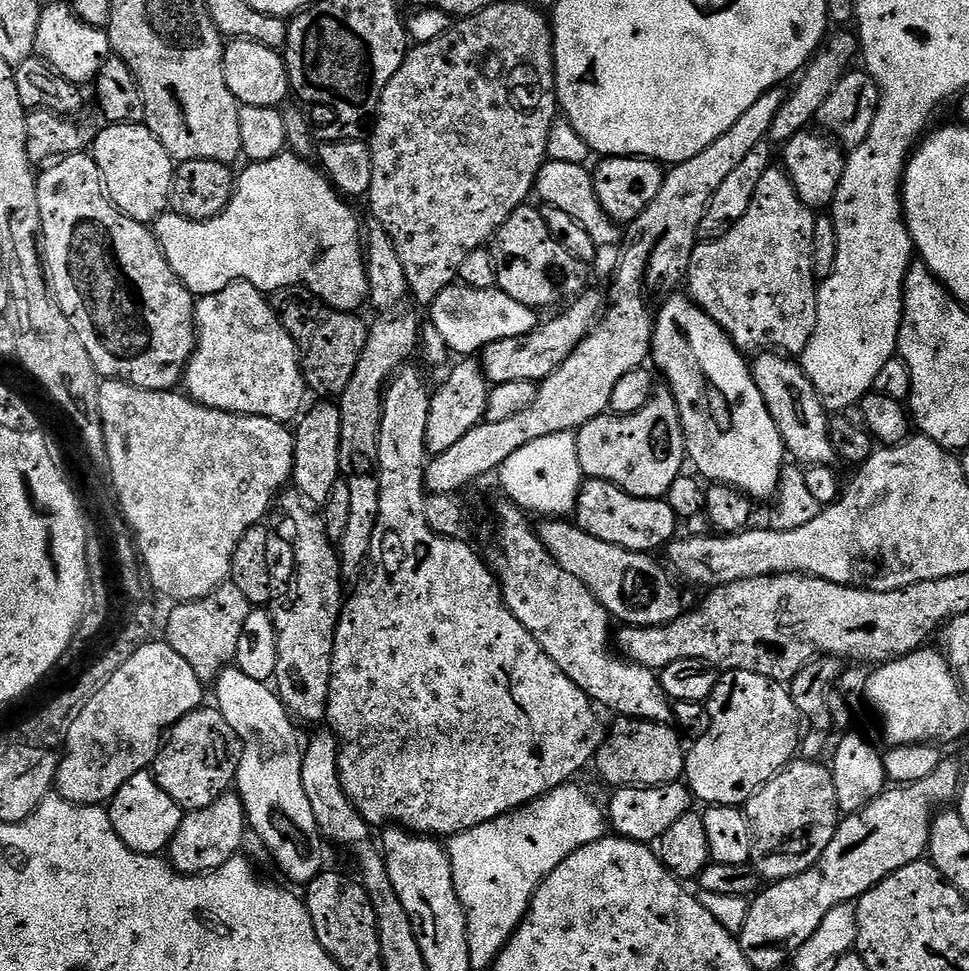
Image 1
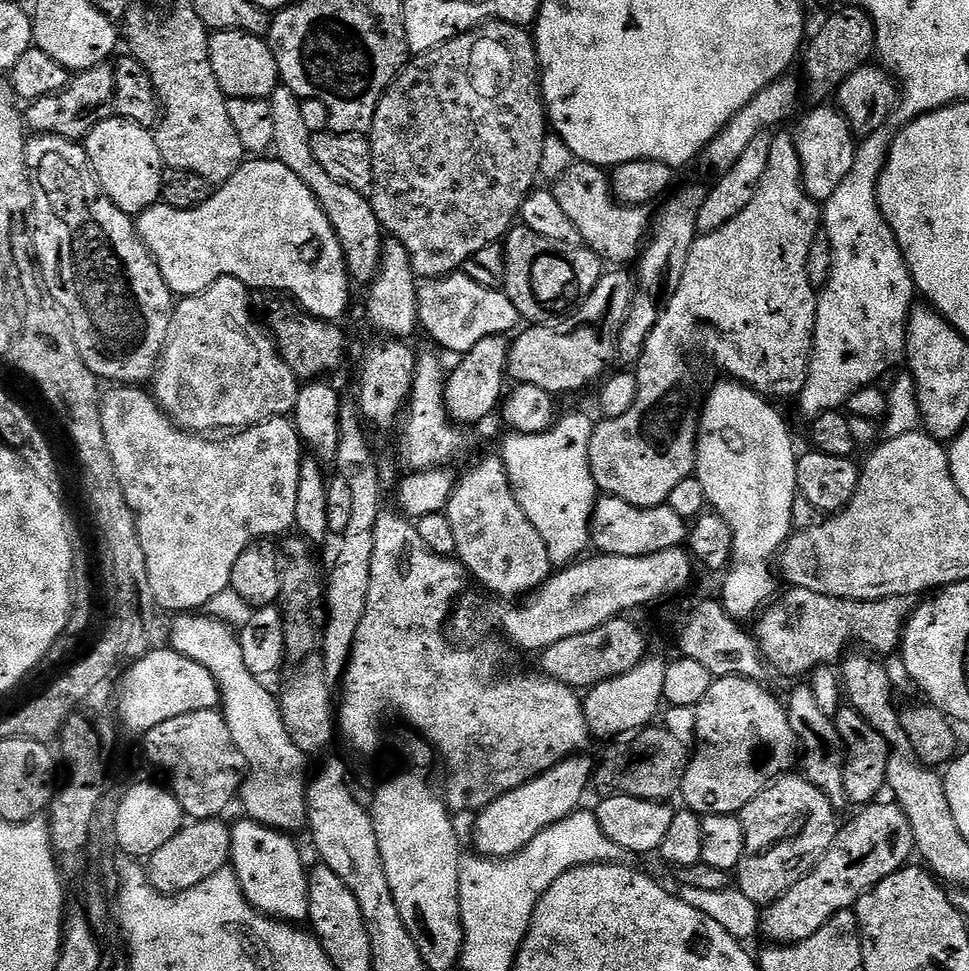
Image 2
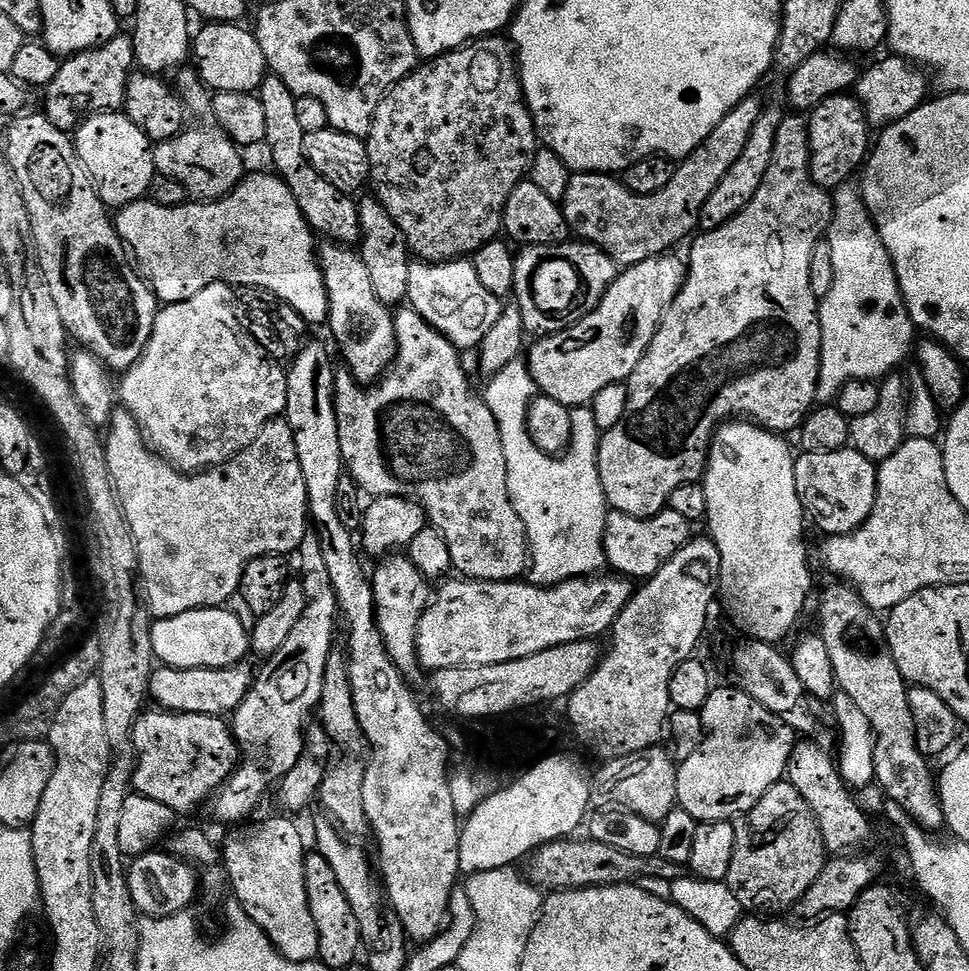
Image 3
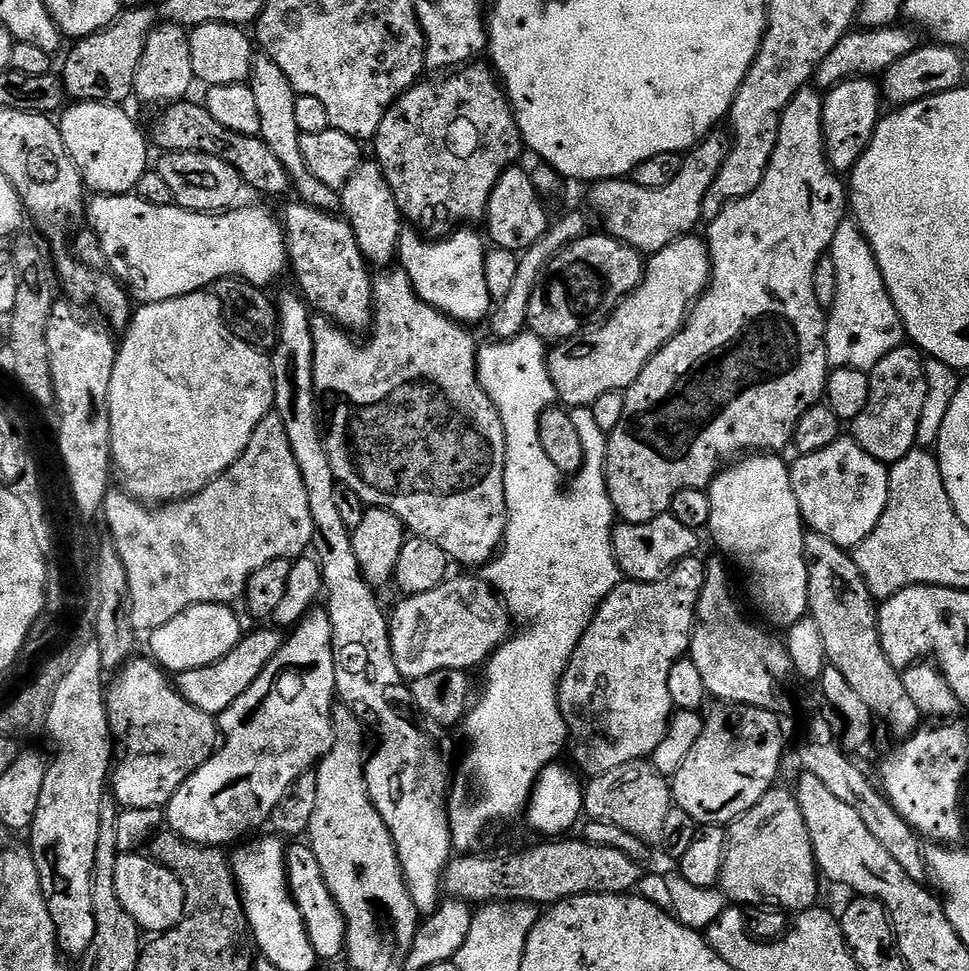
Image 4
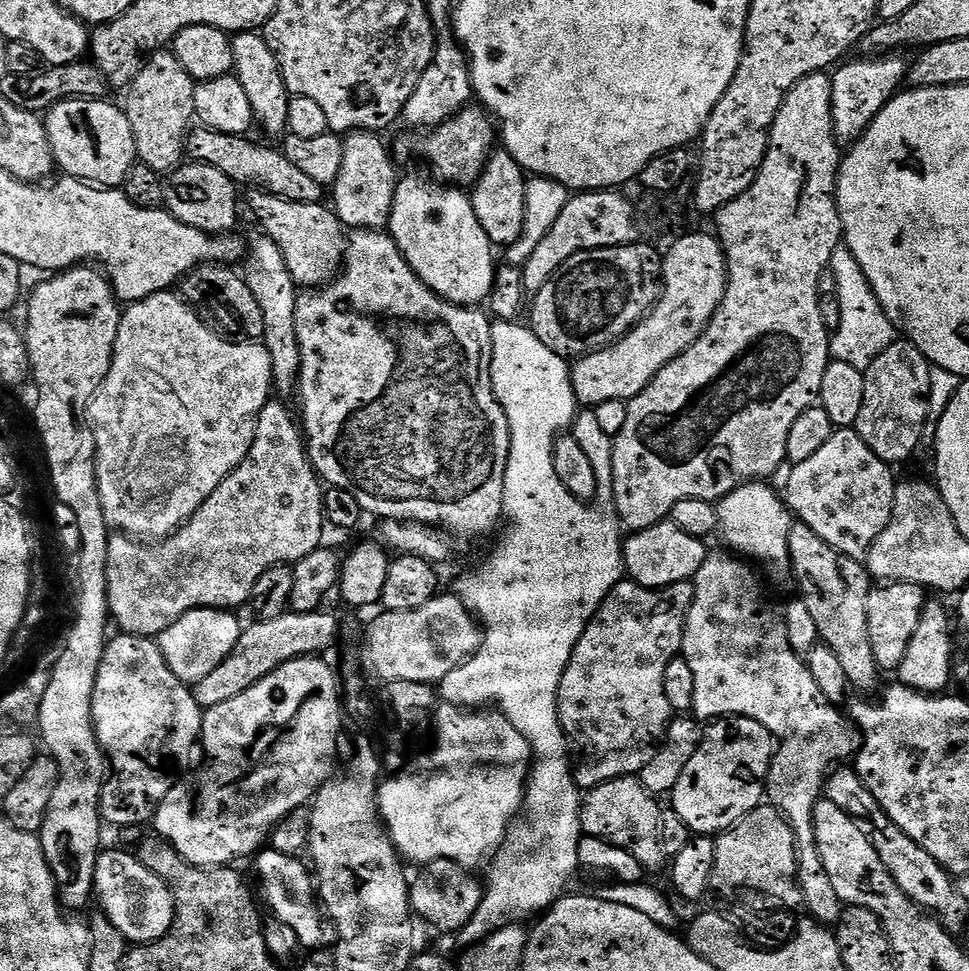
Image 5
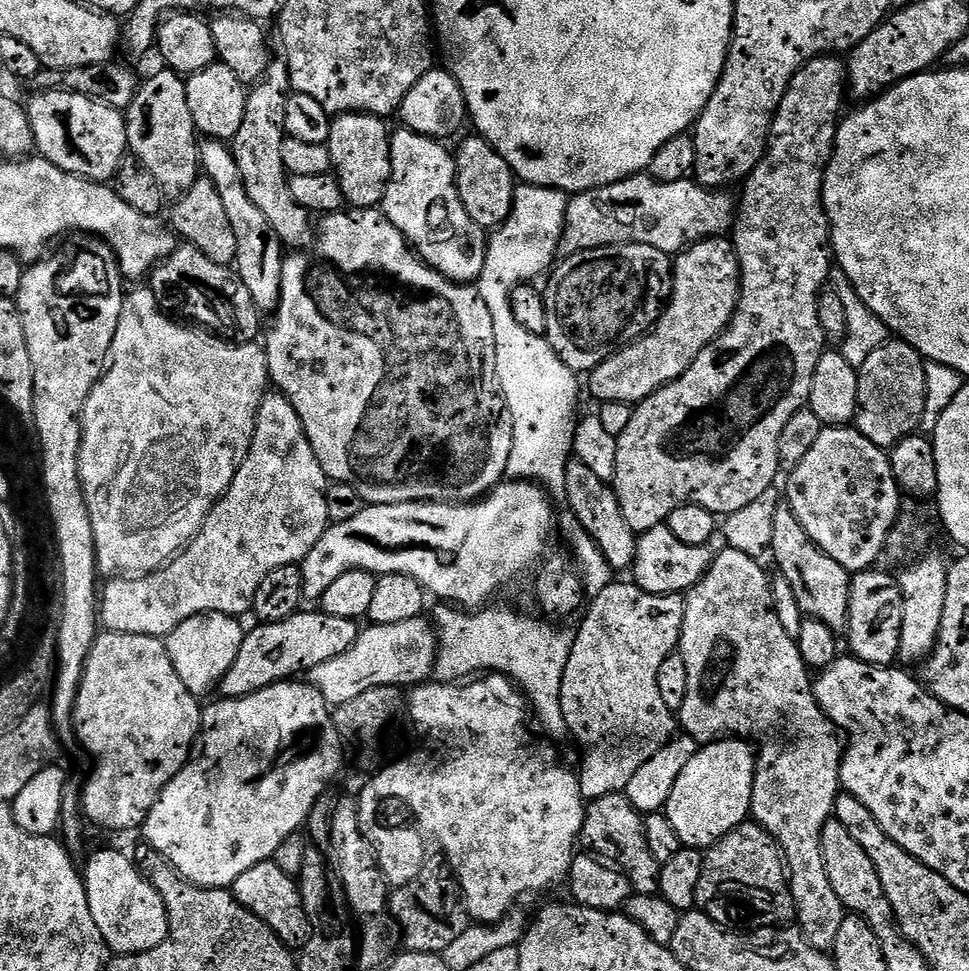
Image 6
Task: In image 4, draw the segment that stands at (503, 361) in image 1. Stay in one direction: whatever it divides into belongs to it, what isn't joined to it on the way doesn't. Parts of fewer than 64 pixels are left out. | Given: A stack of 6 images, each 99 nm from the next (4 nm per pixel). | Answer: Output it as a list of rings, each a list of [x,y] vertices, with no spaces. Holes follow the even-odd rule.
[[[699,235],[683,236],[680,240],[675,240],[670,246],[666,246],[662,251],[655,253],[647,261],[644,269],[644,281],[617,306],[613,315],[609,316],[603,324],[585,331],[583,334],[574,337],[573,340],[565,340],[557,343],[548,353],[548,373],[554,382],[556,391],[555,399],[561,405],[569,409],[587,409],[602,394],[607,392],[624,392],[642,374],[646,362],[674,338],[682,330],[685,320],[693,304],[700,299],[704,289],[708,287],[709,280],[712,279],[712,263],[708,253],[707,243],[703,239],[699,240]]]

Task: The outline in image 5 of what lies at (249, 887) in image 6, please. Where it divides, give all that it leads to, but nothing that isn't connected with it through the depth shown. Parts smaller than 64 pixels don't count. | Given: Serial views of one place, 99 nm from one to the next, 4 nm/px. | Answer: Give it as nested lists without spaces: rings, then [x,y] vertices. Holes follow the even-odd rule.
[[[268,846],[255,857],[256,876],[264,883],[263,903],[266,908],[268,903],[269,910],[277,916],[275,919],[294,932],[299,947],[304,950],[320,950],[327,945],[324,944],[328,940],[328,932],[324,929],[326,920],[318,903],[318,888],[313,873],[309,865],[305,861],[304,865],[302,861],[300,856],[278,854],[278,850]]]

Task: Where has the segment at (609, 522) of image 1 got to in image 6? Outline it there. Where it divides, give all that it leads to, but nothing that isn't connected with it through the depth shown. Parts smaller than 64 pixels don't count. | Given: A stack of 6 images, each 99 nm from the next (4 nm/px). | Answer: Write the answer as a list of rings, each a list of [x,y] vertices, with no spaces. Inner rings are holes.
[[[667,523],[639,533],[636,558],[630,569],[631,579],[650,594],[684,594],[703,578],[712,565],[713,549],[708,546],[686,546],[668,529]]]

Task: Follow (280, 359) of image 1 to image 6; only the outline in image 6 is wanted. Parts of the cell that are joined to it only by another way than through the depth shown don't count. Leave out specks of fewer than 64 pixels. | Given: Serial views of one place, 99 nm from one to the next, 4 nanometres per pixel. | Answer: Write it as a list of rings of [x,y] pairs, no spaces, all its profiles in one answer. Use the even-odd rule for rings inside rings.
[[[136,286],[124,297],[122,318],[118,318],[118,330],[114,330],[114,342],[108,351],[108,362],[100,380],[90,390],[90,398],[86,398],[82,422],[82,442],[78,458],[78,474],[84,491],[84,501],[90,514],[90,526],[94,530],[94,546],[96,547],[96,567],[104,578],[135,578],[148,576],[157,572],[164,565],[175,560],[187,548],[190,541],[202,530],[210,510],[221,500],[234,482],[234,474],[242,466],[246,454],[252,445],[256,433],[256,419],[260,403],[270,388],[268,379],[268,359],[259,343],[233,344],[208,330],[183,328],[180,324],[168,320],[168,316],[159,308],[158,297],[152,293],[151,287]]]

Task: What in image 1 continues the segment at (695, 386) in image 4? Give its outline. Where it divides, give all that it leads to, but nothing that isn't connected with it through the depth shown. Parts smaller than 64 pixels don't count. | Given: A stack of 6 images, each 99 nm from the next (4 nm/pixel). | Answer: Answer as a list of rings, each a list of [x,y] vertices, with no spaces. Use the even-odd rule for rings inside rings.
[[[773,166],[762,174],[754,202],[750,202],[750,210],[742,214],[738,223],[725,236],[697,243],[692,251],[686,277],[687,295],[720,325],[741,352],[759,354],[765,350],[783,350],[788,354],[799,354],[806,350],[818,322],[818,277],[812,262],[816,217],[817,213],[798,198],[794,182],[790,182],[783,167]],[[667,386],[657,387],[654,395],[634,414],[625,416],[605,414],[586,422],[576,432],[576,445],[578,446],[578,466],[587,479],[610,482],[634,498],[659,500],[667,497],[674,478],[681,476],[686,468],[684,427],[680,421],[676,399],[672,397],[672,391]]]

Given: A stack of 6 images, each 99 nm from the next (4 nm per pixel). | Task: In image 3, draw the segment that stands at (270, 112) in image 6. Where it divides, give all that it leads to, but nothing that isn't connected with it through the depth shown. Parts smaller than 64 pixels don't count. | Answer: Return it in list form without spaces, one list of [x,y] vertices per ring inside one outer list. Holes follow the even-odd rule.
[[[324,242],[319,245],[320,266],[324,270],[326,294],[328,295],[327,331],[332,331],[336,344],[340,347],[340,356],[345,360],[347,371],[351,372],[357,384],[371,386],[392,367],[396,360],[396,322],[394,312],[389,305],[378,298],[370,274],[366,271],[366,262],[362,262],[359,251],[355,247]]]

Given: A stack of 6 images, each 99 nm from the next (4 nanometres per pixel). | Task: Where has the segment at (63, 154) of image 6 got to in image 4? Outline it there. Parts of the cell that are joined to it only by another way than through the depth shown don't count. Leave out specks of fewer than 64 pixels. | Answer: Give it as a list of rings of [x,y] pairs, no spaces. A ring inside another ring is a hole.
[[[76,102],[71,106],[63,109],[58,127],[68,156],[84,179],[85,189],[92,191],[93,188],[93,193],[102,196],[126,196],[135,193],[142,174],[150,168],[150,140],[146,132],[123,112],[123,107],[87,102]]]

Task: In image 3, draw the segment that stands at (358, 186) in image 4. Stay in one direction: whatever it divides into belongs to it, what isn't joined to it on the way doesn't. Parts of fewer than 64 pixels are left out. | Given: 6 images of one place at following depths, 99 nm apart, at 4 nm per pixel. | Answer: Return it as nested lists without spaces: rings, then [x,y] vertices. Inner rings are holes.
[[[375,198],[361,199],[360,206],[360,242],[358,251],[362,262],[366,262],[366,271],[378,293],[378,298],[389,306],[400,306],[408,299],[408,287],[410,286],[410,266],[414,263],[413,257],[408,251],[406,234],[398,230],[398,222],[390,218],[386,206]]]

